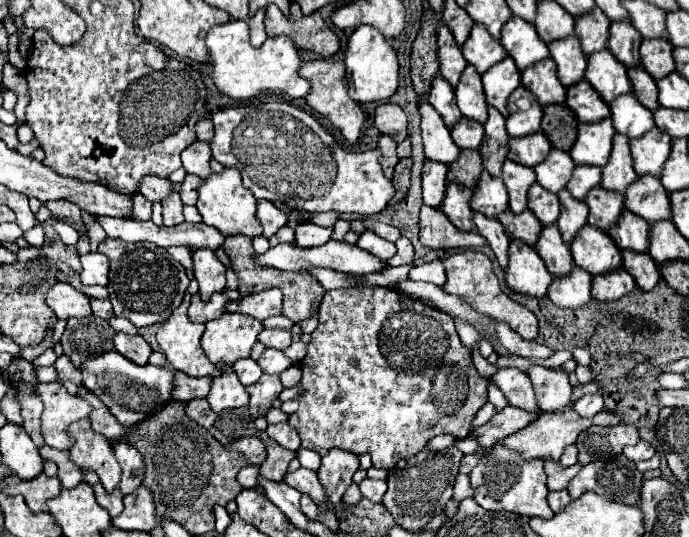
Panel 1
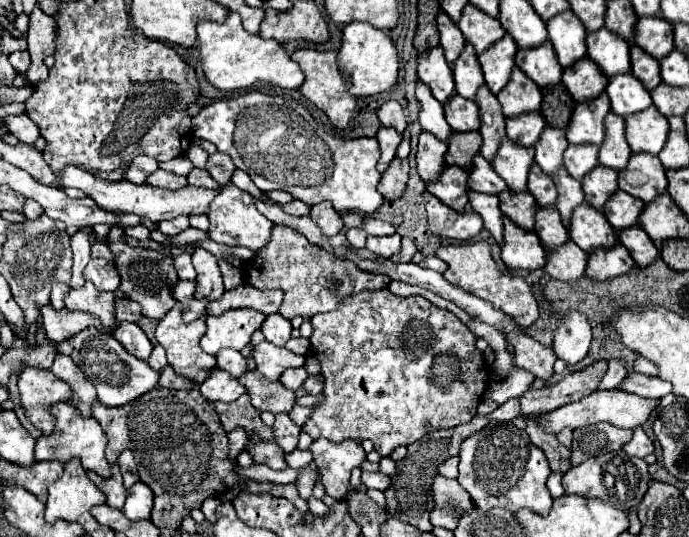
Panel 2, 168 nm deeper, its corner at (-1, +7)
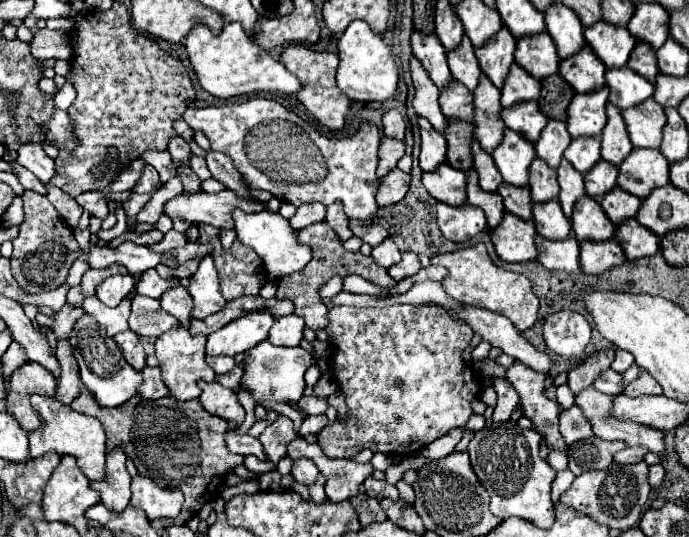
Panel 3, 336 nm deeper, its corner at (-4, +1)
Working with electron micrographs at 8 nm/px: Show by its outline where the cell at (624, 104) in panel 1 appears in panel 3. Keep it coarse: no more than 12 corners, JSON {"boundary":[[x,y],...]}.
{"boundary":[[630,67],[608,69],[610,103],[630,109],[654,95],[654,85]]}

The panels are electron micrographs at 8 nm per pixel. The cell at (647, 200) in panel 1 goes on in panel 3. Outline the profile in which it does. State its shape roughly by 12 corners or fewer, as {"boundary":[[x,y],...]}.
{"boundary":[[640,147],[618,167],[618,185],[644,199],[670,183],[660,151]]}

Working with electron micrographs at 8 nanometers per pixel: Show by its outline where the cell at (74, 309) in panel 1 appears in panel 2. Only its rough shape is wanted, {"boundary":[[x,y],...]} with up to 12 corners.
{"boundary":[[87,281],[69,289],[65,307],[87,311],[113,325],[115,293],[101,293]]}

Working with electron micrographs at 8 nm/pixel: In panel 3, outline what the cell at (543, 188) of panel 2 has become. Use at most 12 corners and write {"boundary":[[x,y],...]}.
{"boundary":[[542,159],[530,165],[534,203],[558,197],[556,169]]}

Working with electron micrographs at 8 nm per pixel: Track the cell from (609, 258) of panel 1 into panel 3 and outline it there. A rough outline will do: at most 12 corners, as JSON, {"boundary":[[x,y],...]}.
{"boundary":[[582,195],[574,205],[578,241],[612,239],[612,225],[596,199]]}

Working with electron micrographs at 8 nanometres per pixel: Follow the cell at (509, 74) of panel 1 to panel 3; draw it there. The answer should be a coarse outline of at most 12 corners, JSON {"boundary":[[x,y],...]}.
{"boundary":[[502,27],[476,49],[480,69],[502,89],[516,39]]}

